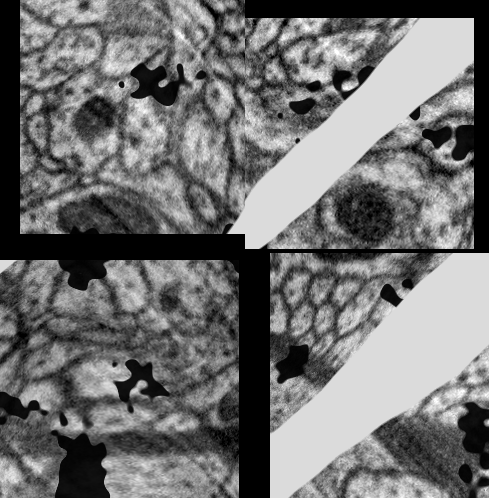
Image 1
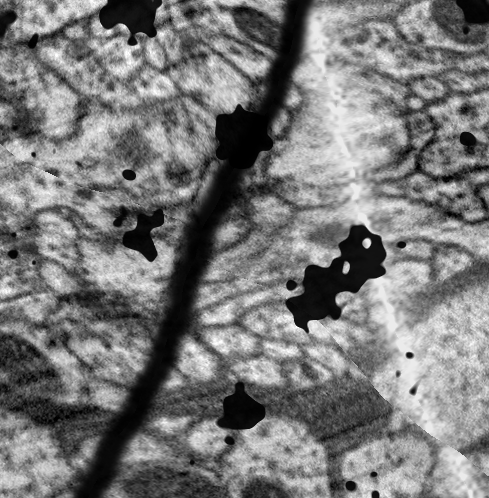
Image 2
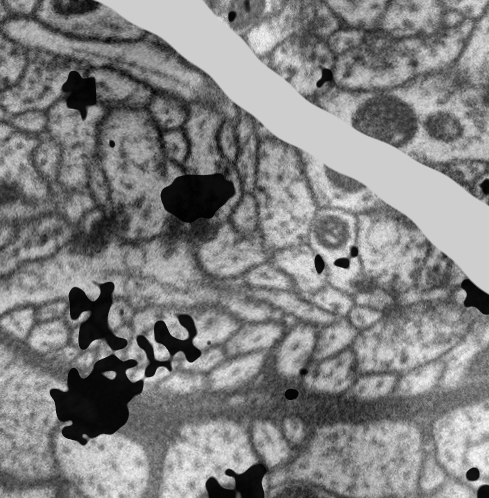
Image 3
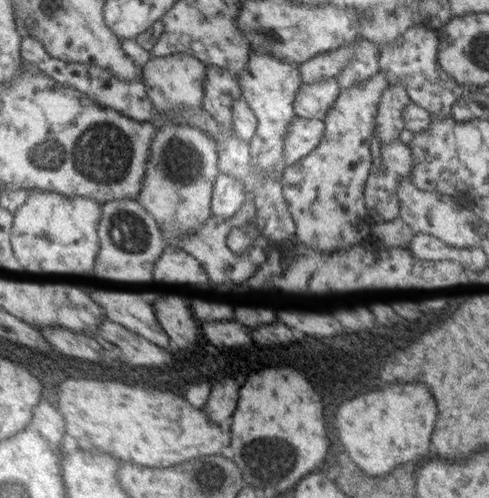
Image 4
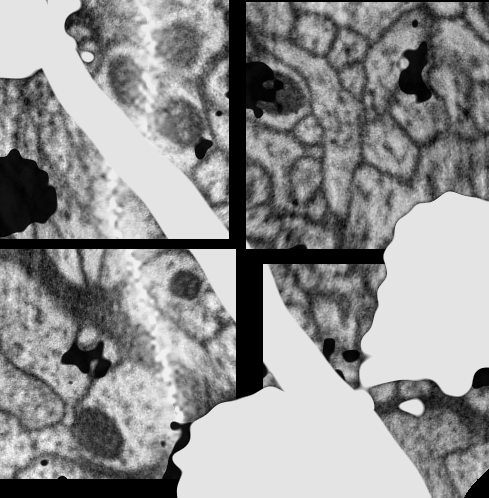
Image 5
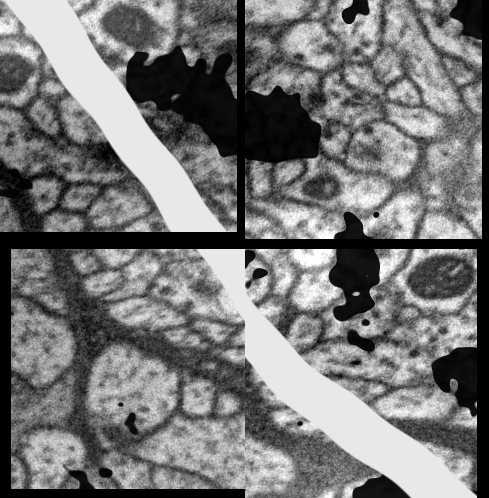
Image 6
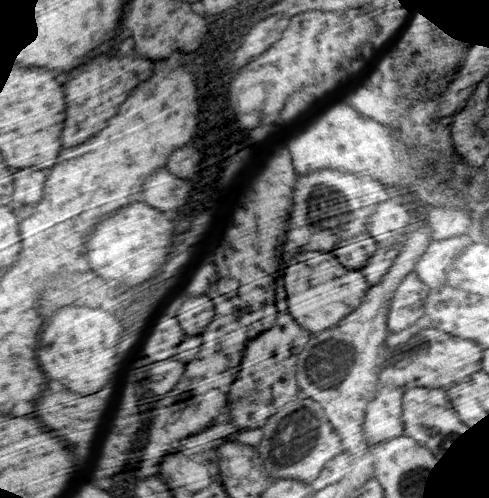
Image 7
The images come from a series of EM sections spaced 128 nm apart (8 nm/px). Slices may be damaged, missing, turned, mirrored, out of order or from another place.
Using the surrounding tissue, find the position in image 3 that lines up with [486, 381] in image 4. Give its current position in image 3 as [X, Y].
[4, 403]

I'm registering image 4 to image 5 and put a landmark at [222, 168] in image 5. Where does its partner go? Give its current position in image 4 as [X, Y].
[177, 257]

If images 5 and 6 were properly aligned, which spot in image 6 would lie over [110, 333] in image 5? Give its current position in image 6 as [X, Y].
[209, 386]

